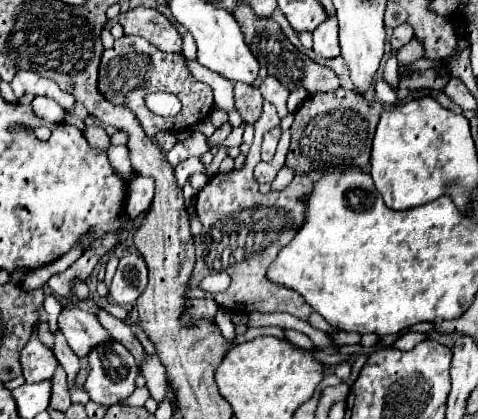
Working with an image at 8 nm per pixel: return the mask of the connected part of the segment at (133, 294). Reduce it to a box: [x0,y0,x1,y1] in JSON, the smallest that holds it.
[109,254,147,306]

